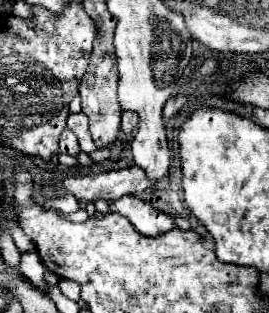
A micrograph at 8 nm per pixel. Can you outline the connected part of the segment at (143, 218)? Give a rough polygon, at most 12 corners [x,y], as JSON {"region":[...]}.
{"region":[[124,195],[110,211],[124,215],[146,237],[176,227],[172,215]]}

